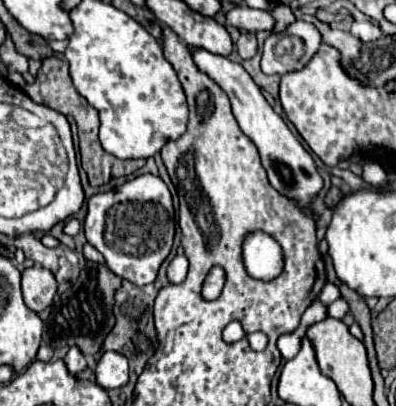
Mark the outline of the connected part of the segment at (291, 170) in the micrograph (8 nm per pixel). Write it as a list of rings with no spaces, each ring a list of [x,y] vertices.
[[[192,50],[192,56],[194,56],[196,66],[202,72],[206,72],[228,94],[228,98],[232,102],[232,112],[234,112],[242,132],[256,144],[256,148],[260,152],[262,166],[268,172],[270,184],[282,196],[294,200],[298,204],[298,208],[304,210],[304,214],[308,214],[310,218],[316,220],[318,214],[312,212],[312,202],[314,202],[316,194],[322,190],[324,180],[318,174],[314,158],[310,156],[310,152],[298,142],[298,138],[290,132],[286,122],[272,110],[272,106],[266,102],[266,98],[262,96],[256,82],[250,78],[250,74],[240,64],[234,64],[228,58],[210,54],[206,50]]]

